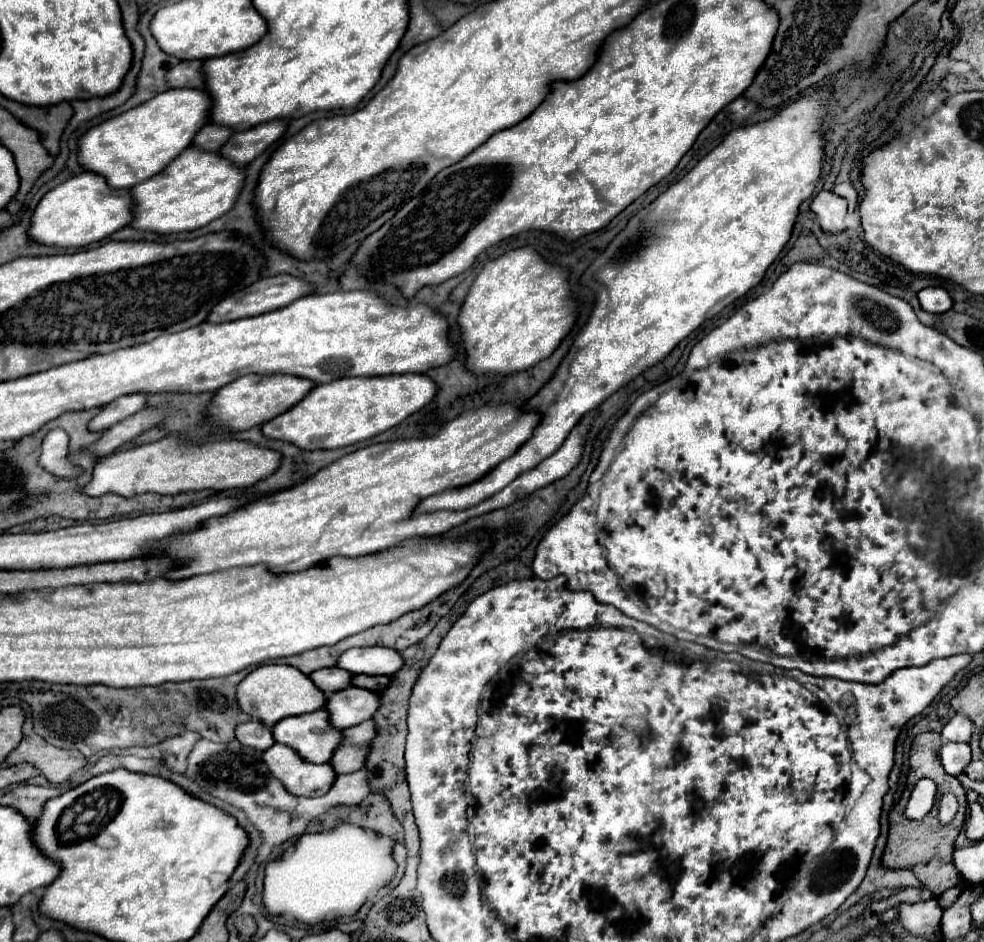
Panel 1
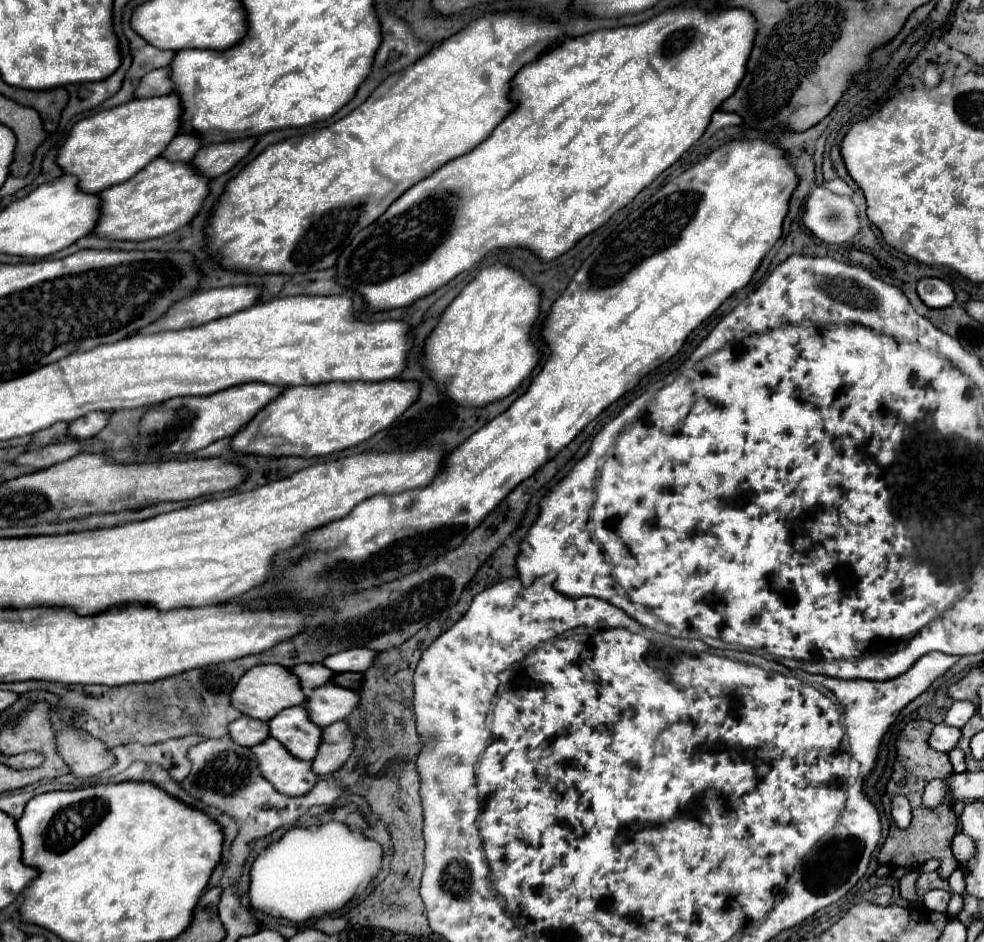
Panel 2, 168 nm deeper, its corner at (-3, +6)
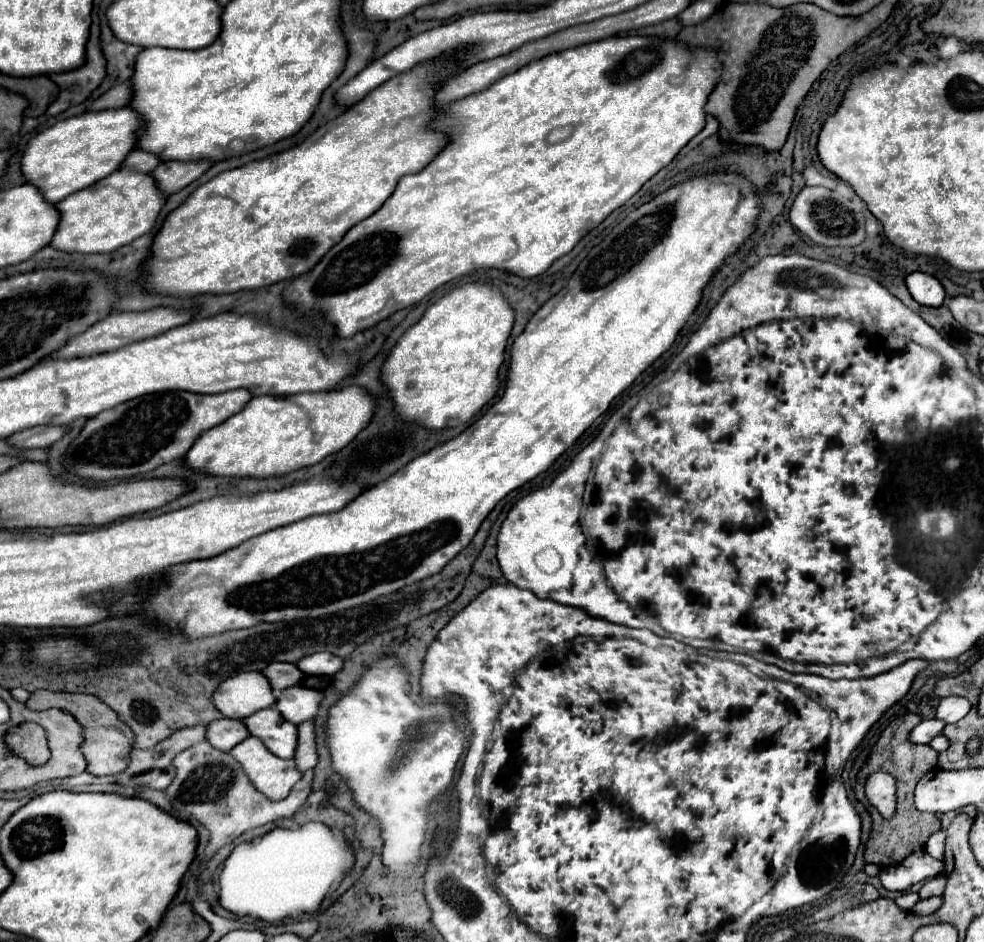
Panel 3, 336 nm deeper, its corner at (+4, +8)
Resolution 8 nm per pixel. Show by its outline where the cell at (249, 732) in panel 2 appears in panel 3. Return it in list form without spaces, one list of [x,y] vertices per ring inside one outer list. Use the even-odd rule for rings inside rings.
[[[223,717],[223,719],[209,723],[207,737],[209,737],[209,743],[213,743],[213,747],[217,747],[221,751],[231,751],[237,743],[241,743],[249,737],[249,731],[245,729],[243,721]]]

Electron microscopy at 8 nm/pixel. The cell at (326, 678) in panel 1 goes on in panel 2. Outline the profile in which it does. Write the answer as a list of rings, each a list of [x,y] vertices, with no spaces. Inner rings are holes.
[[[322,663],[320,665],[296,665],[296,667],[292,667],[290,669],[296,677],[298,677],[298,681],[300,681],[300,685],[304,687],[304,689],[314,689],[314,687],[320,687],[320,685],[326,685],[326,683],[330,683],[330,679],[332,679],[332,671],[330,669],[326,669]]]

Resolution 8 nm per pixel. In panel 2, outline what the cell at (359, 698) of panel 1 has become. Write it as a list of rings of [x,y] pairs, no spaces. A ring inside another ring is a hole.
[[[334,683],[312,689],[312,693],[306,693],[306,703],[304,703],[304,707],[310,713],[310,721],[318,727],[326,727],[332,725],[334,721],[344,719],[356,705],[358,705],[358,695]]]

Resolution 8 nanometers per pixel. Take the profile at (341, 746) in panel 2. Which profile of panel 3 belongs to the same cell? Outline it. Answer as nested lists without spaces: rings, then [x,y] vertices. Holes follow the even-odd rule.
[[[305,721],[297,729],[299,729],[299,745],[295,753],[295,763],[299,771],[307,771],[319,763],[317,743],[315,743],[315,725],[313,721]]]

